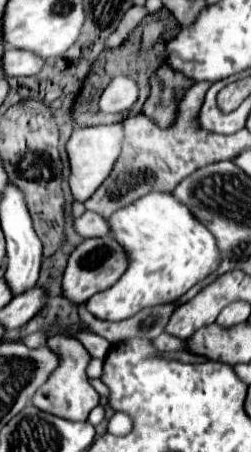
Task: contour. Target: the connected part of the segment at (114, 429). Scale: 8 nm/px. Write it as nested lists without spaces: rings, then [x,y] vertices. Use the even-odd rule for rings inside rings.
[[[115,412],[115,416],[109,420],[109,432],[111,434],[117,434],[117,436],[125,436],[129,434],[133,428],[133,422],[131,422],[131,416],[123,414],[123,412]]]

